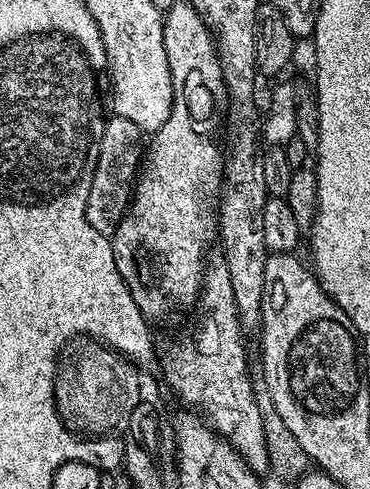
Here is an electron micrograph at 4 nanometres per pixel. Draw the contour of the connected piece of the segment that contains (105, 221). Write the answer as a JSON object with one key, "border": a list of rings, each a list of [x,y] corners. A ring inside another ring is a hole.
{"border":[[[112,114],[103,124],[101,149],[96,154],[93,181],[87,189],[85,217],[89,226],[97,233],[105,237],[114,236],[115,230],[127,216],[144,155],[144,132],[137,125],[133,125],[133,121]]]}

